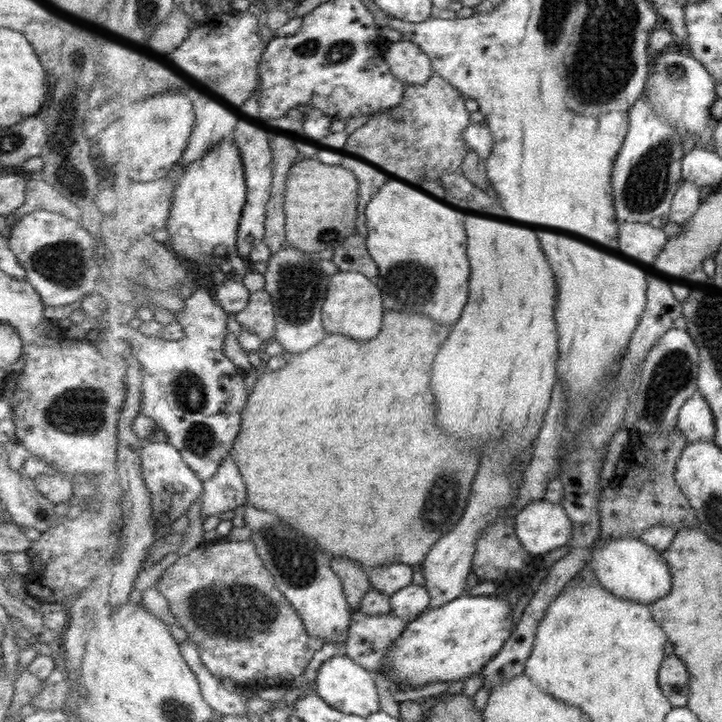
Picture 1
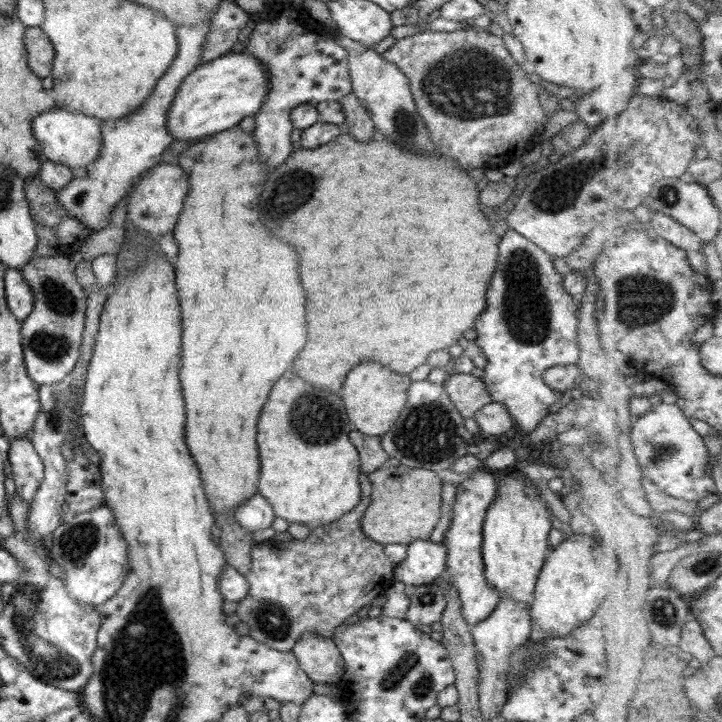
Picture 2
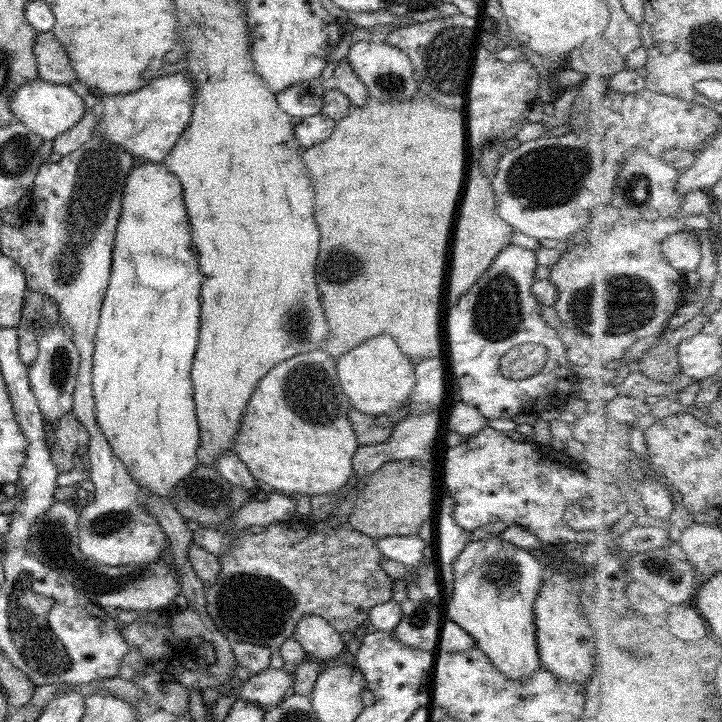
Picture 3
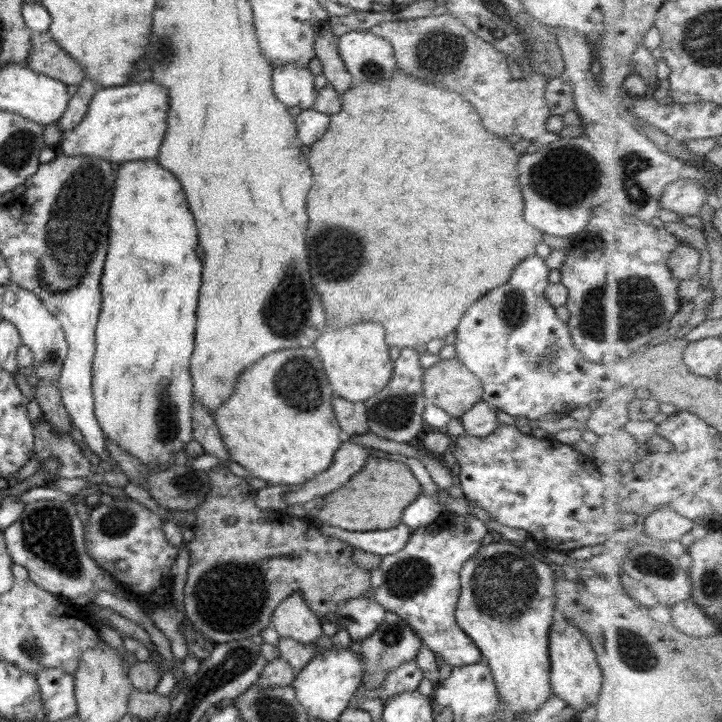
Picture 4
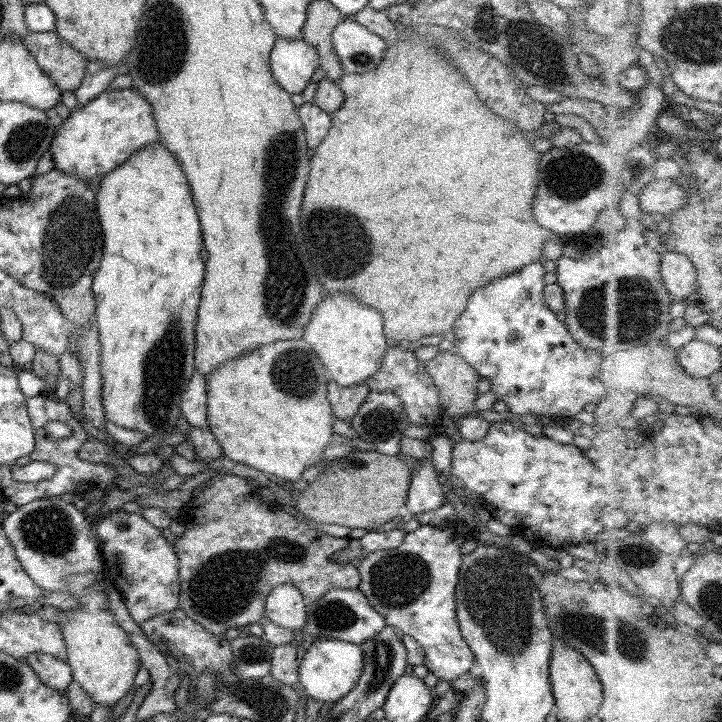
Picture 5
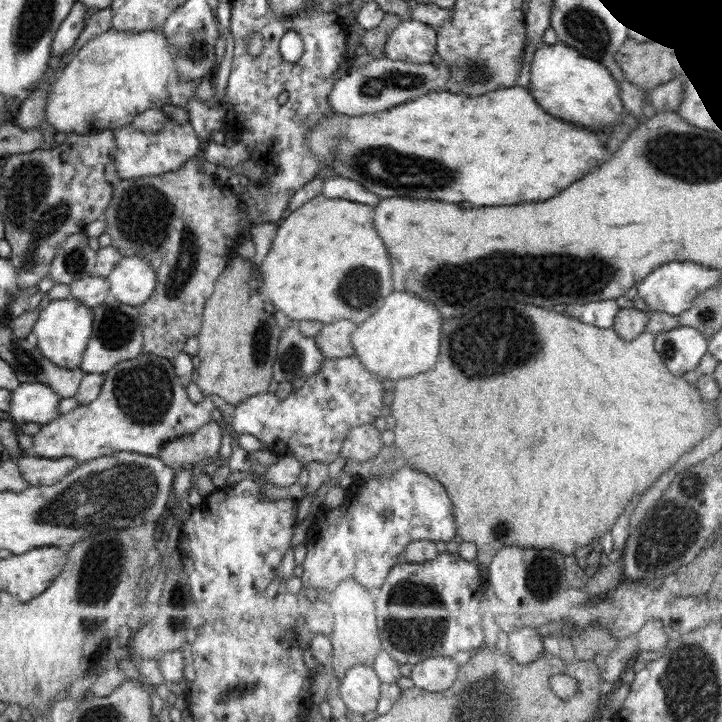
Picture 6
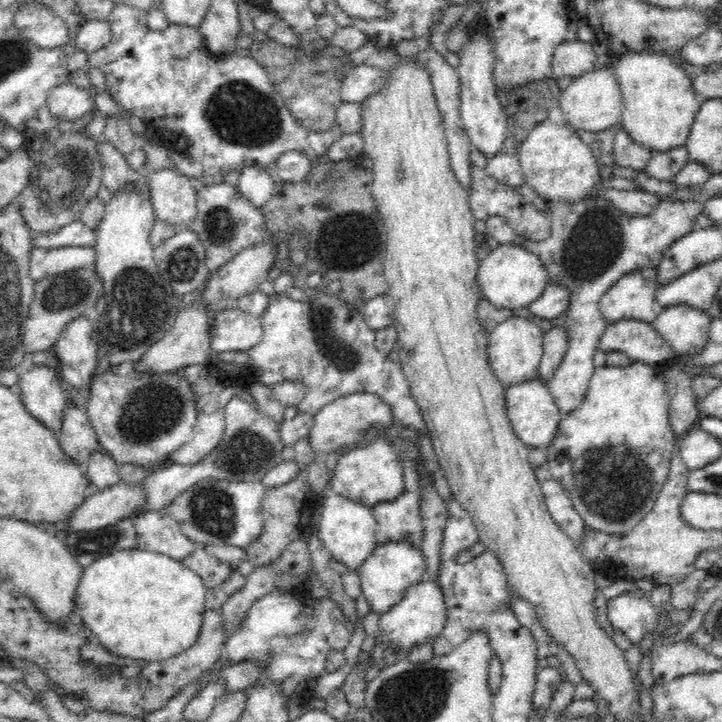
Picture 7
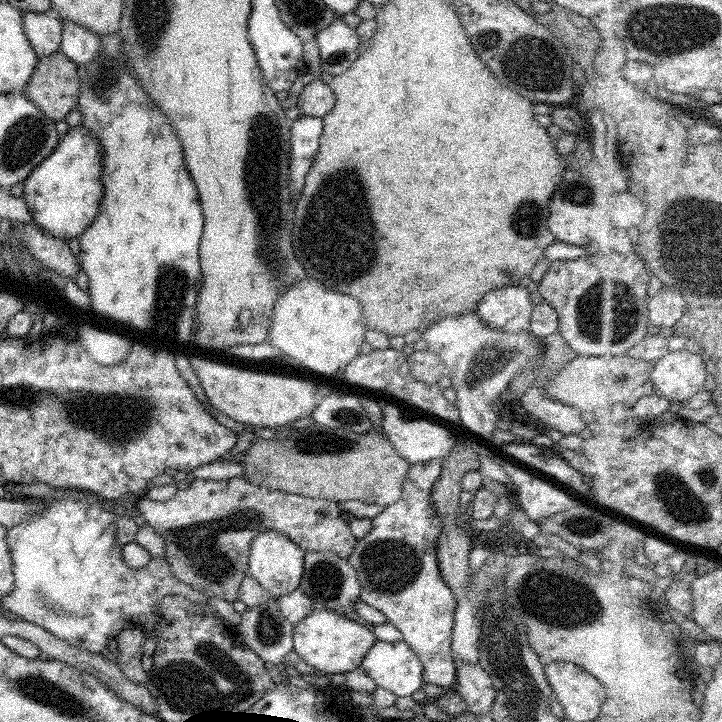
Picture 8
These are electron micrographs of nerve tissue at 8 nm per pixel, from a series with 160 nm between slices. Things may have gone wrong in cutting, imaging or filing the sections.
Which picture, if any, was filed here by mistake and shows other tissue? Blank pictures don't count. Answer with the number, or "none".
7

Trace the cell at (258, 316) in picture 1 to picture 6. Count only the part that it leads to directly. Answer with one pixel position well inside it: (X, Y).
(363, 442)

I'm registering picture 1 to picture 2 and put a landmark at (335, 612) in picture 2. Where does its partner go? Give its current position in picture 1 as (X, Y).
(393, 119)

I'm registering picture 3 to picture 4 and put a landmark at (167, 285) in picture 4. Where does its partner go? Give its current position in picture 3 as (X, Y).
(171, 285)

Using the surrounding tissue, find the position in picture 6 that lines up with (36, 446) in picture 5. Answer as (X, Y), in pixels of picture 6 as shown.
(276, 36)

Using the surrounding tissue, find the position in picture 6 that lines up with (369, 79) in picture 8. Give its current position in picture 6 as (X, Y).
(650, 372)

